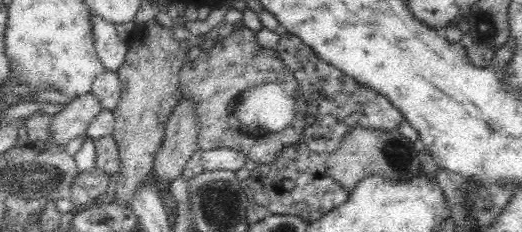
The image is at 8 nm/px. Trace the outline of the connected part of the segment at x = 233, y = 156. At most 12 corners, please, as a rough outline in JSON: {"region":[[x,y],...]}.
{"region":[[231,148],[198,149],[184,180],[213,170],[234,173],[246,157]]}

